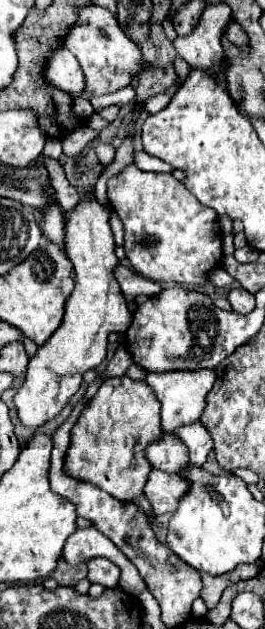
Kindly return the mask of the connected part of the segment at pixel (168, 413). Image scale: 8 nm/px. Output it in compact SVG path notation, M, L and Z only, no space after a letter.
M212 369L148 373L146 383L152 387L158 401L162 403L162 429L172 433L172 425L188 425L188 421L198 421L206 407L206 395L212 389L215 380L216 373Z

